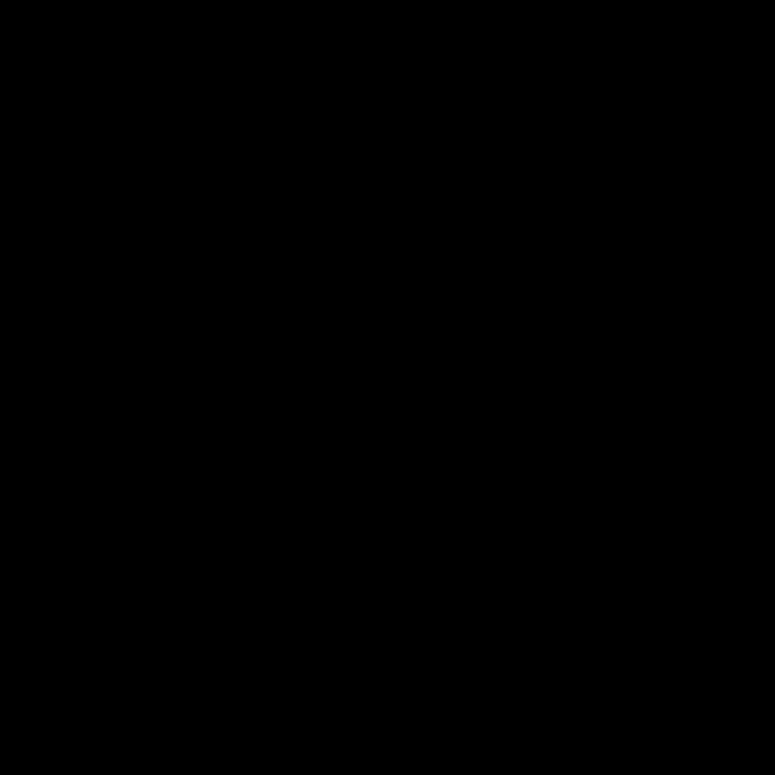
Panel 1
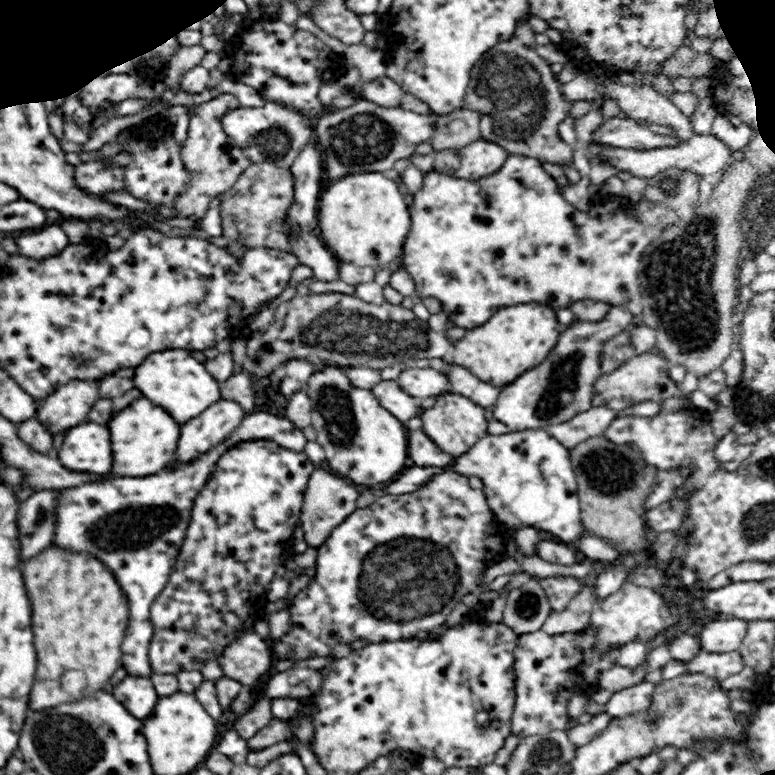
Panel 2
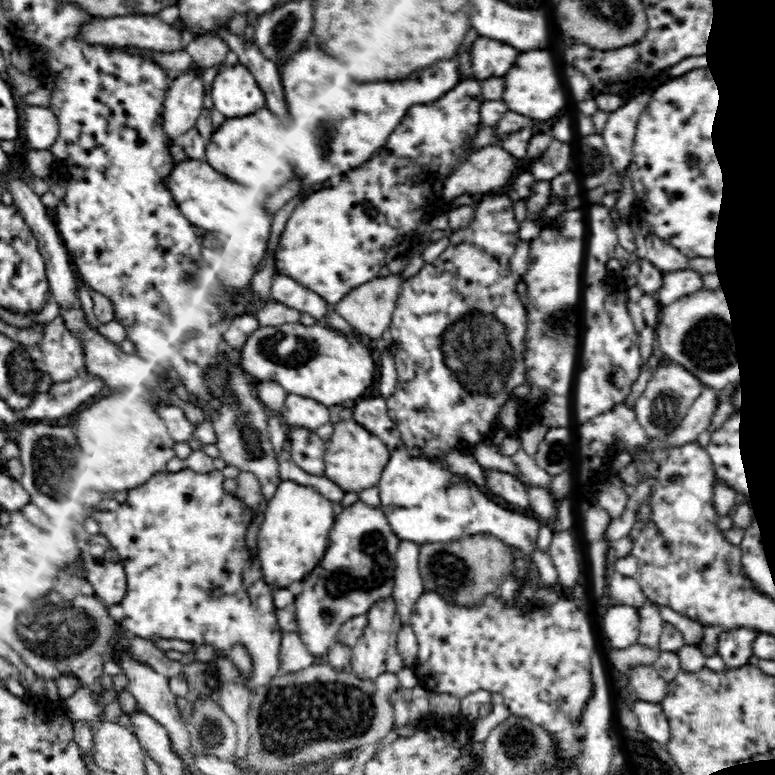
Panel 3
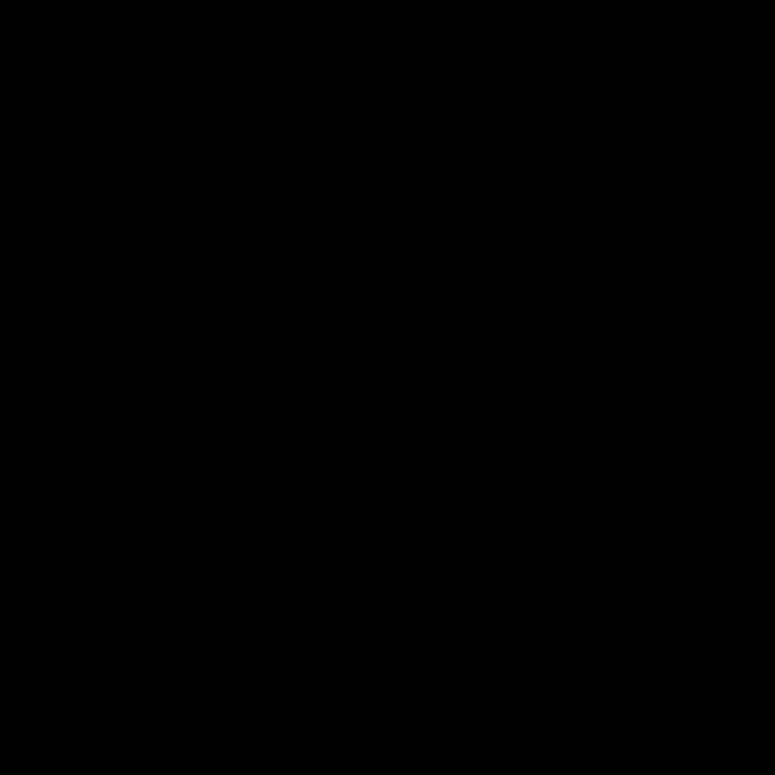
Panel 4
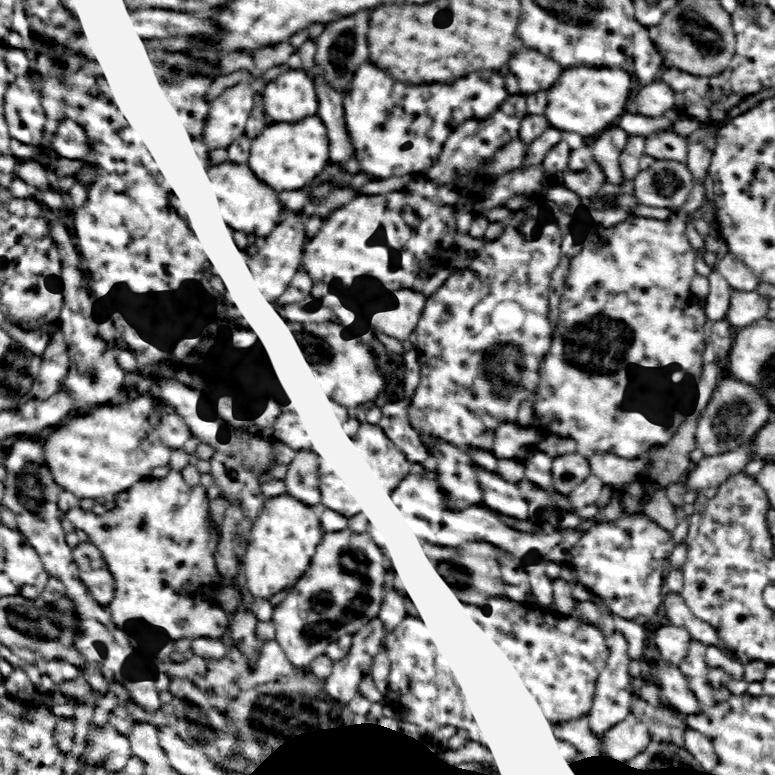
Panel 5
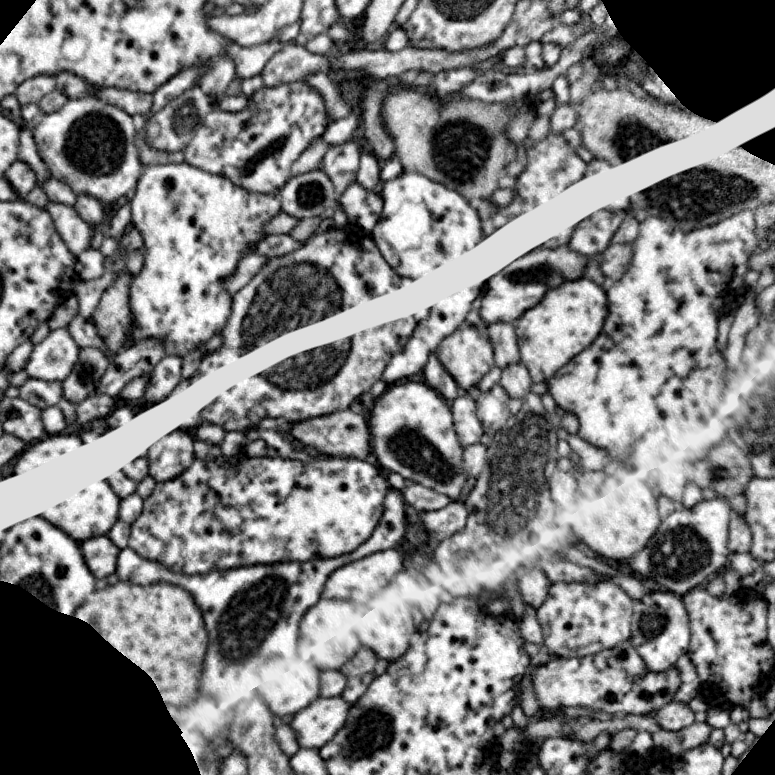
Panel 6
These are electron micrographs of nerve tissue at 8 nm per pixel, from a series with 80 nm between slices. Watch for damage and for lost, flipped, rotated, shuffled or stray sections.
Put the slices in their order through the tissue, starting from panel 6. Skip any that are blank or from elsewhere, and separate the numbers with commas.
6, 2, 3, 5

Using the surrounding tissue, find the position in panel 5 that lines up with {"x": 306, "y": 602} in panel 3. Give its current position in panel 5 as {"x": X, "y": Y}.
{"x": 292, "y": 615}

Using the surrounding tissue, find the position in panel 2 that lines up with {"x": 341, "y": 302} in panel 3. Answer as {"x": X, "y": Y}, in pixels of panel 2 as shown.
{"x": 310, "y": 472}

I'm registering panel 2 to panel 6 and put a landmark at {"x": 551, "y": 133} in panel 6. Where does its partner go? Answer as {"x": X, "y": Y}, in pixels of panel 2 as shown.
{"x": 666, "y": 399}

